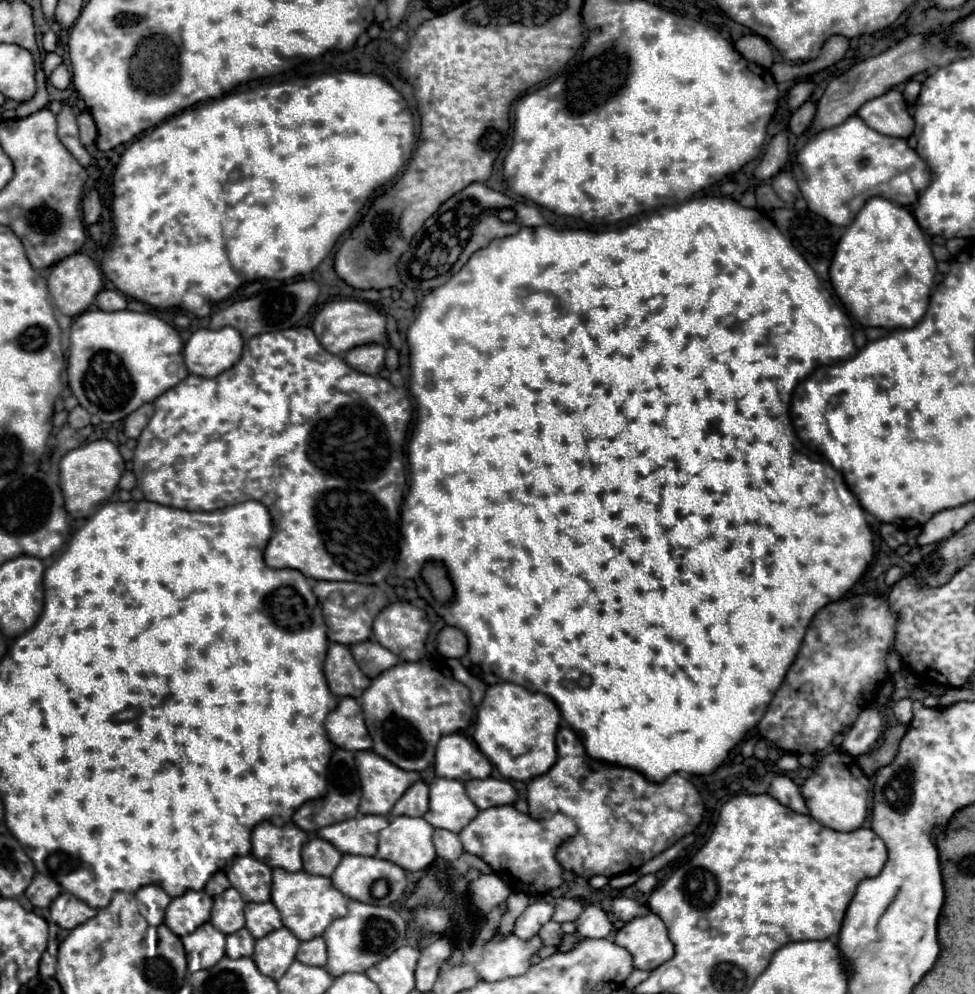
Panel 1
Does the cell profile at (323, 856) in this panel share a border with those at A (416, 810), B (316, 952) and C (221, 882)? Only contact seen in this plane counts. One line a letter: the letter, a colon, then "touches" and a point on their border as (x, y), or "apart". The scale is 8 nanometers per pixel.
A: apart
B: apart
C: apart

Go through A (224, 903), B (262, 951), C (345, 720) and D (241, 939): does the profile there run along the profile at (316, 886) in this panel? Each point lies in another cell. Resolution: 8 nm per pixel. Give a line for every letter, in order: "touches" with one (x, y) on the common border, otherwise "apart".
A: apart
B: touches (292, 933)
C: apart
D: apart

